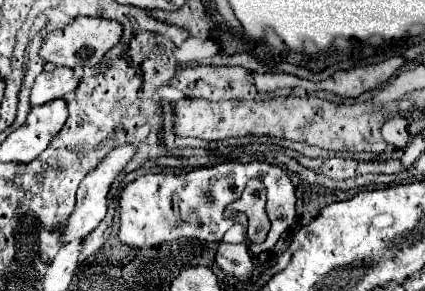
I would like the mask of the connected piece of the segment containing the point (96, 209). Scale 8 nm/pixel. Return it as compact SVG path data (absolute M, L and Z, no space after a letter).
M120 144L116 146L98 166L96 170L92 170L82 182L80 182L80 188L78 188L78 194L76 194L76 208L72 212L72 218L68 220L62 236L64 236L64 242L72 242L72 240L78 240L78 238L86 238L106 216L106 210L108 210L108 192L110 192L110 186L114 182L114 178L124 170L124 166L134 158L136 154L136 146L134 144Z

